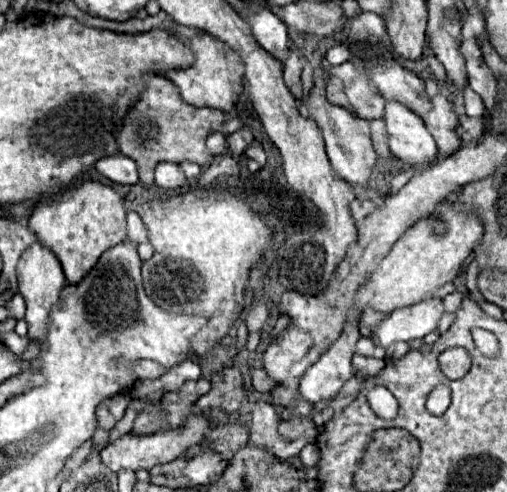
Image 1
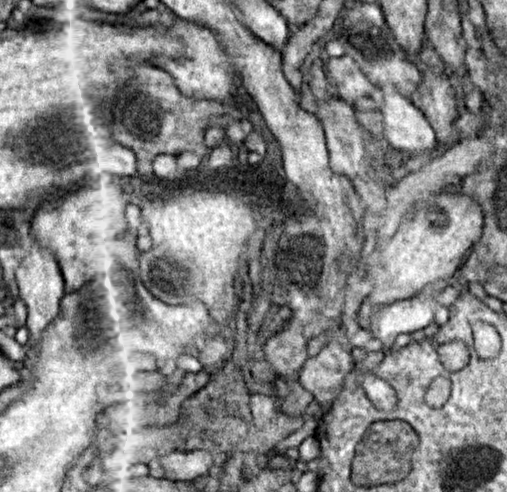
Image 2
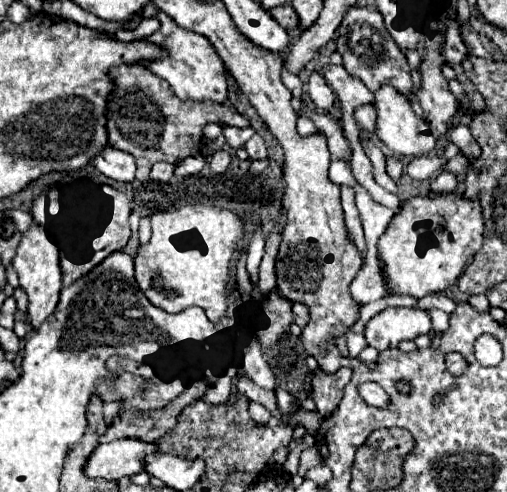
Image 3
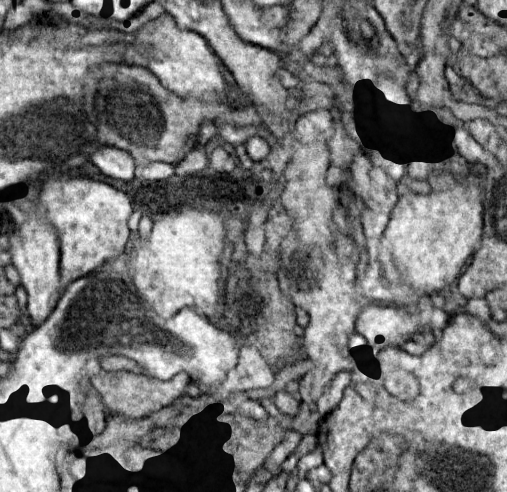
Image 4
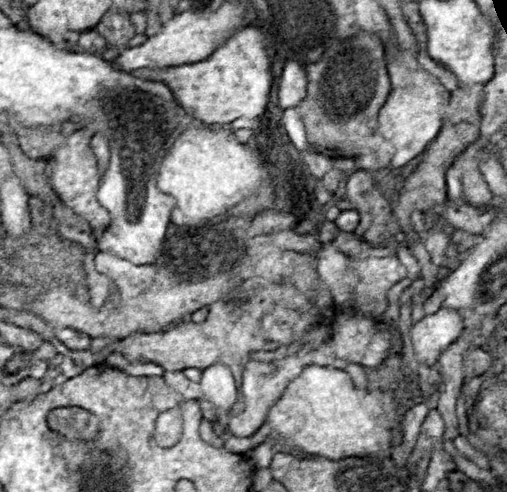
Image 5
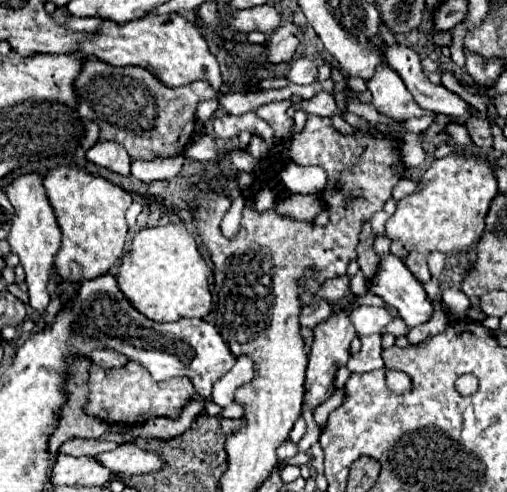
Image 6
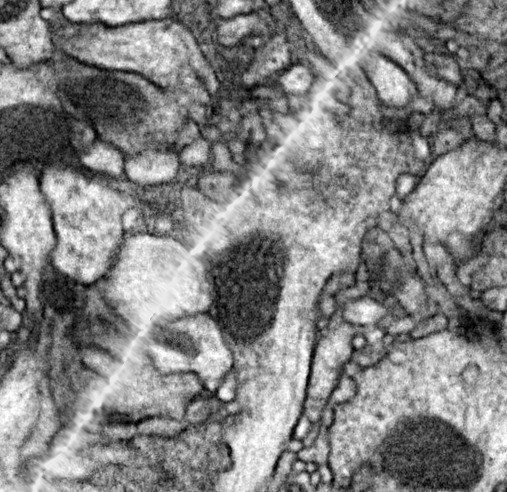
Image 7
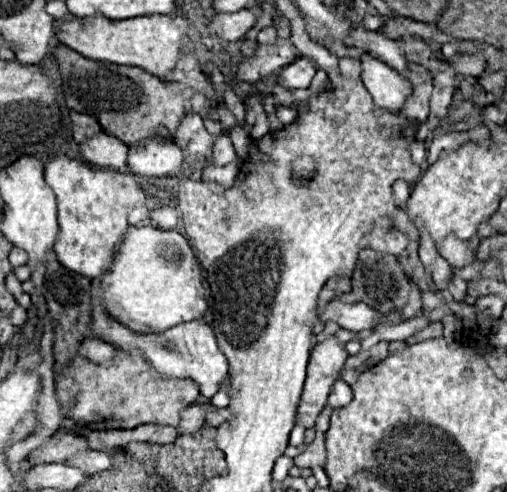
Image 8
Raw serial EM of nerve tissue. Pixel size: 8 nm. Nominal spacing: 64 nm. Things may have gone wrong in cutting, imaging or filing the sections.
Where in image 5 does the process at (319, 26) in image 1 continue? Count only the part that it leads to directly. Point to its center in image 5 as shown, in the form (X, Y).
(477, 192)

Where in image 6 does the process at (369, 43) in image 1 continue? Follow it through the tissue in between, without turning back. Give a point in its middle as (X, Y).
(332, 3)

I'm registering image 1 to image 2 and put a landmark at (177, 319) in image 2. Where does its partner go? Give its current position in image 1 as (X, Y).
(178, 327)

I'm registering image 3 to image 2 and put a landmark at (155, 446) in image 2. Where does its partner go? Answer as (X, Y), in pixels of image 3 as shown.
(156, 454)

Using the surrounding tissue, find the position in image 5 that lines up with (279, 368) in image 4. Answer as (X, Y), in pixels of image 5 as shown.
(145, 307)

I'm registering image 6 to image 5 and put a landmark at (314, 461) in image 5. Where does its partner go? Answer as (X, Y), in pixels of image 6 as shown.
(477, 254)

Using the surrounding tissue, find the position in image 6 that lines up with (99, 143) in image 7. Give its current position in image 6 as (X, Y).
(103, 137)

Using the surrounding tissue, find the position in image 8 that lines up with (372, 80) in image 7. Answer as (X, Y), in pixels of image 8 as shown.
(368, 86)

